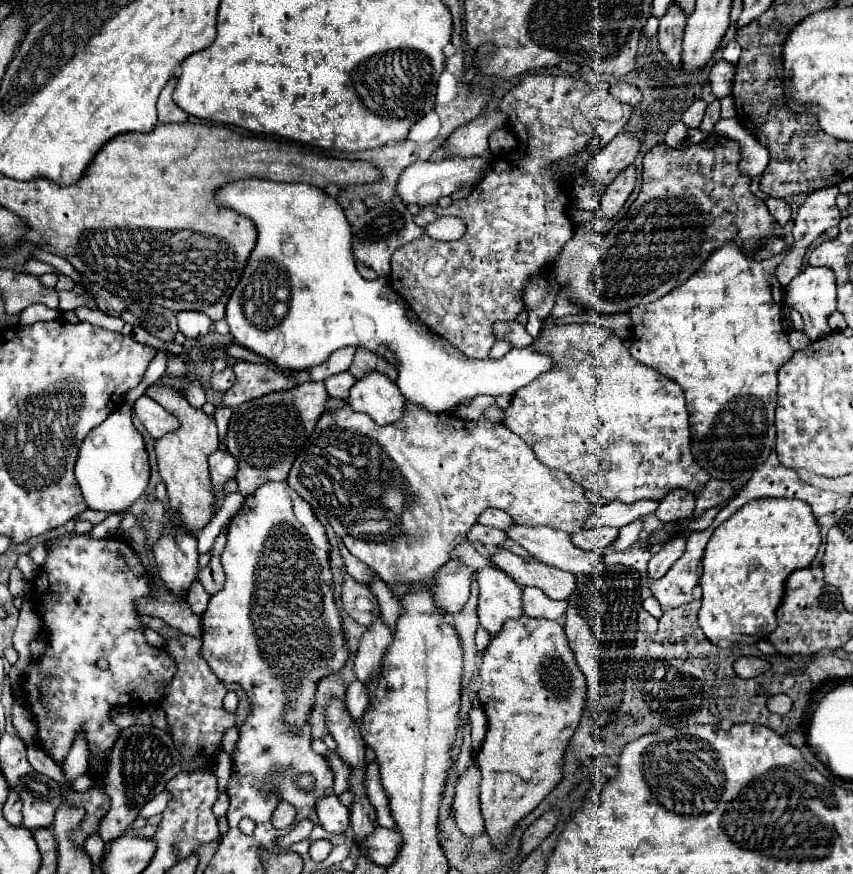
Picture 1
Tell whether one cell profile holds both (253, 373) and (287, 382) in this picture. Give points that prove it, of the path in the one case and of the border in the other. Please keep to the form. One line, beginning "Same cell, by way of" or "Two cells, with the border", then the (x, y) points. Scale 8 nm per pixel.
Same cell, by way of (270, 376)

